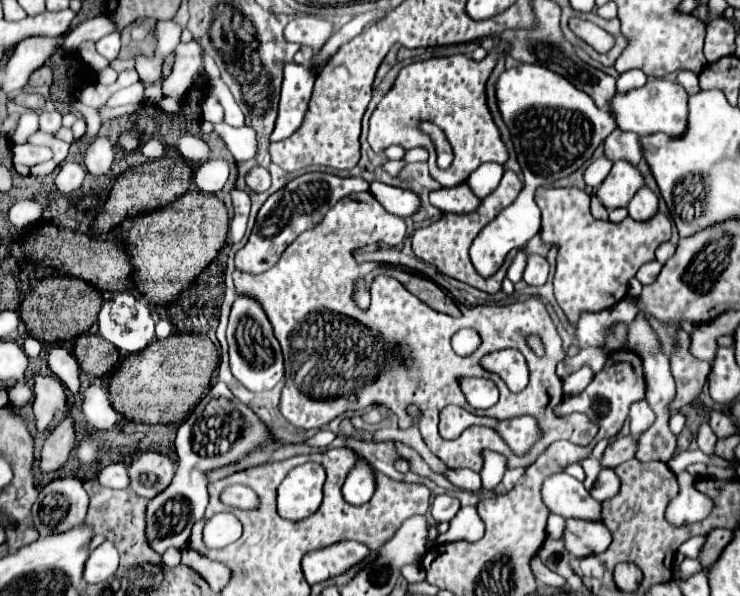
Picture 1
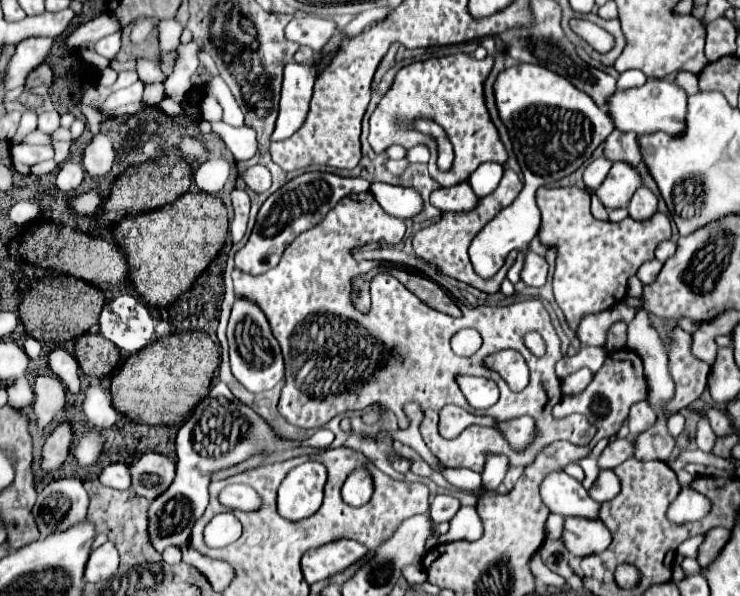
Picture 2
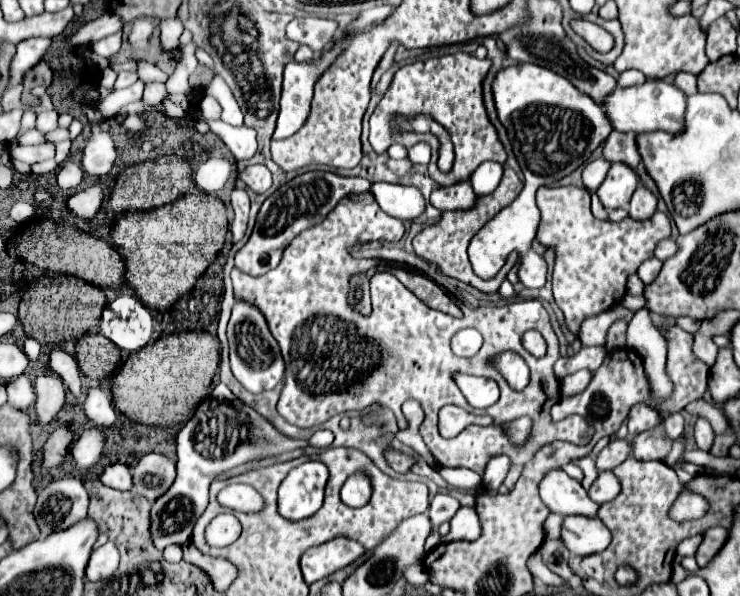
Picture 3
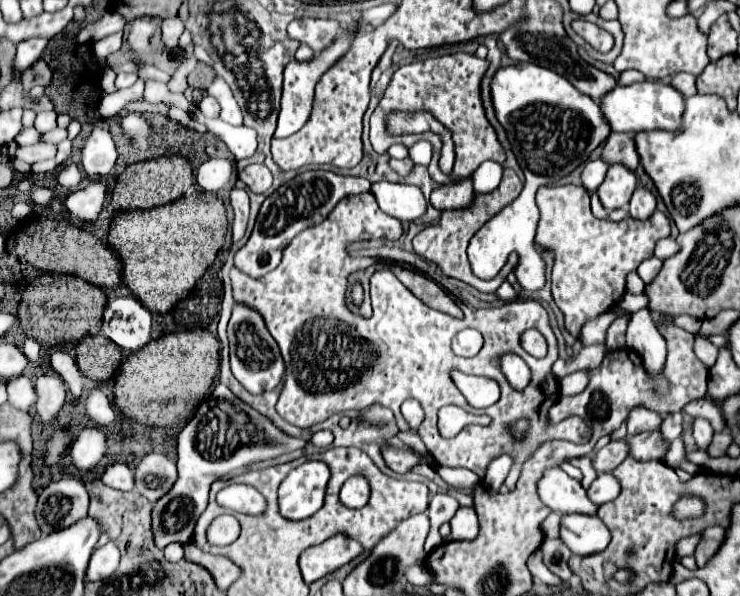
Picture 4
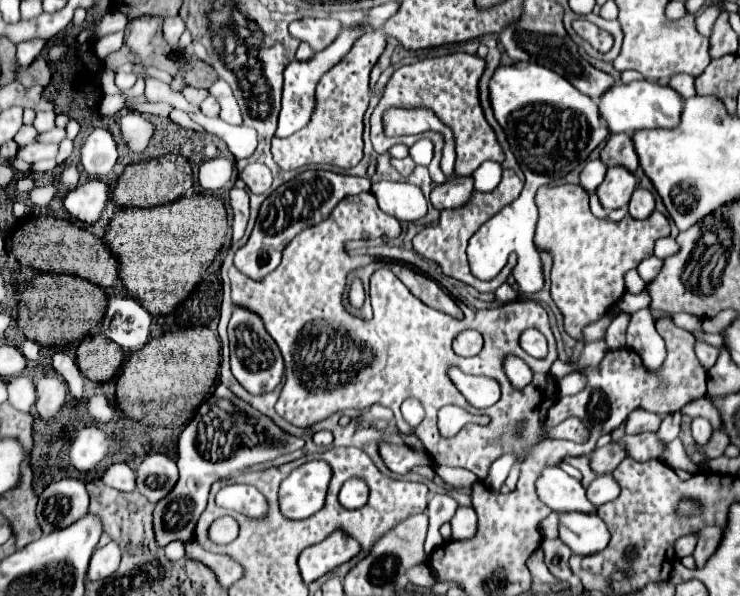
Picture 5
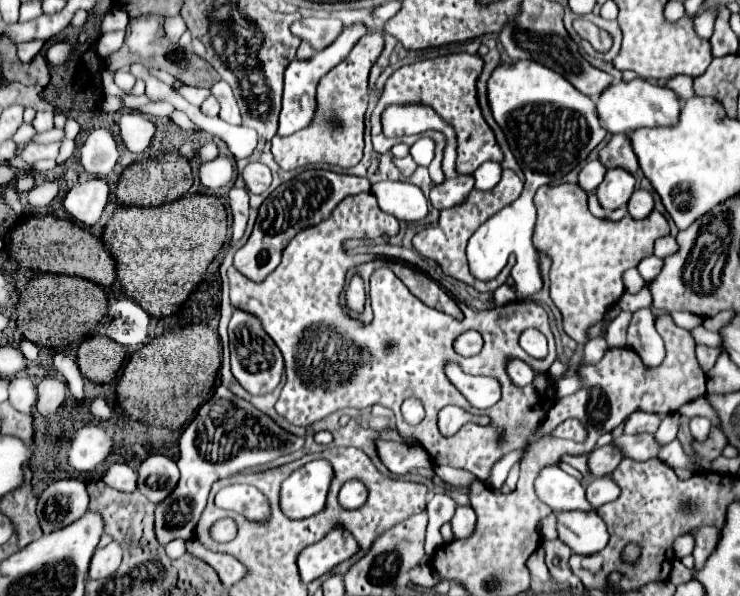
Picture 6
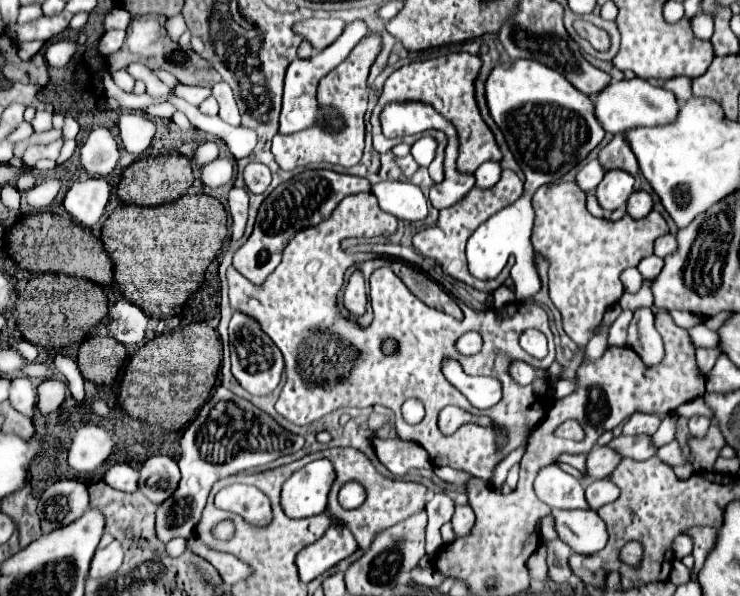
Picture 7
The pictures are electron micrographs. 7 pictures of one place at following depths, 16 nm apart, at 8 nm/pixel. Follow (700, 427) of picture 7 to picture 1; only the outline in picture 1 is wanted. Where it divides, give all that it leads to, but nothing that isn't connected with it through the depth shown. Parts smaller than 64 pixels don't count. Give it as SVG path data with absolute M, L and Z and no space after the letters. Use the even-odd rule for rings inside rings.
M700 422L698 430L696 430L696 444L702 452L706 454L714 454L714 444L716 444L716 434L712 432L708 422Z

